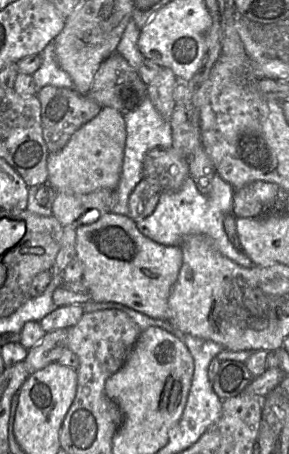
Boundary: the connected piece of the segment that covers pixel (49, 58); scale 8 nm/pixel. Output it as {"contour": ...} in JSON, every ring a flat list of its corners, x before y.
{"contour":[[53,41,47,44,41,52,41,65,32,74,34,83,39,90,43,86,71,88,74,83,70,76,59,66]]}

